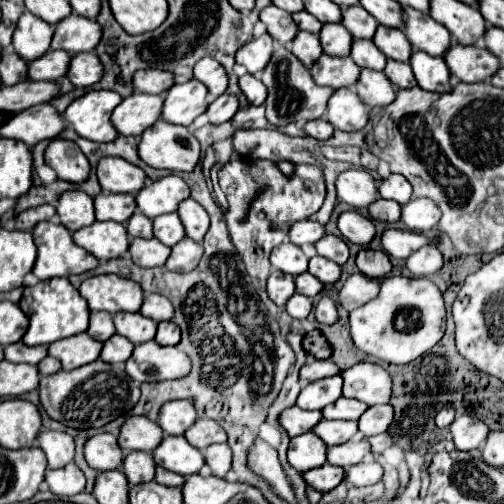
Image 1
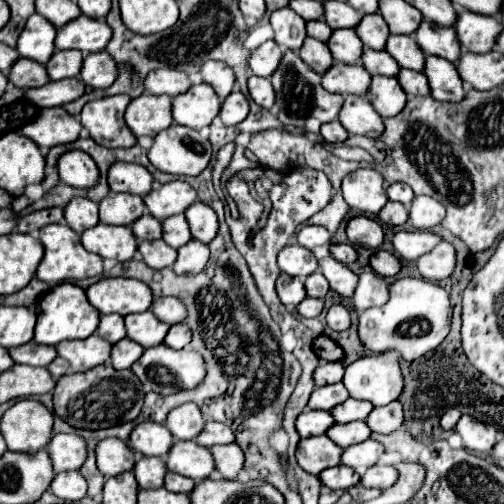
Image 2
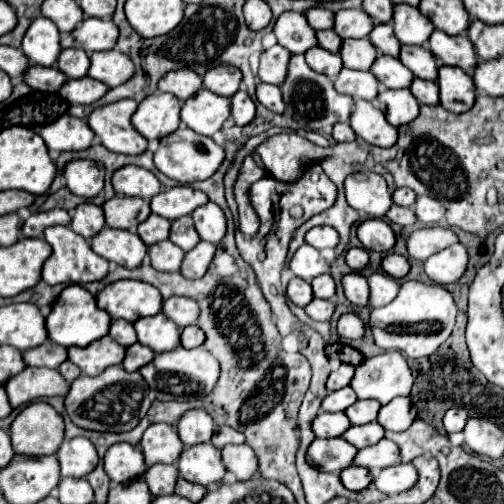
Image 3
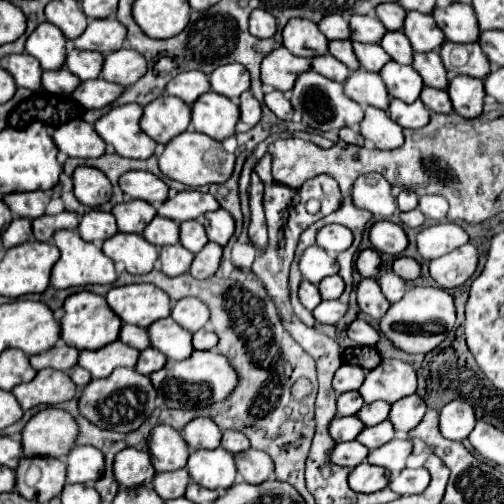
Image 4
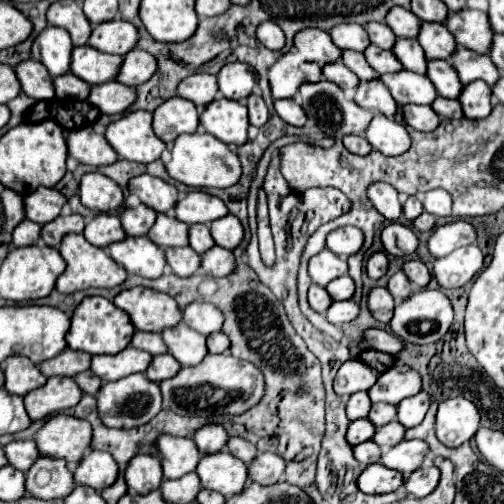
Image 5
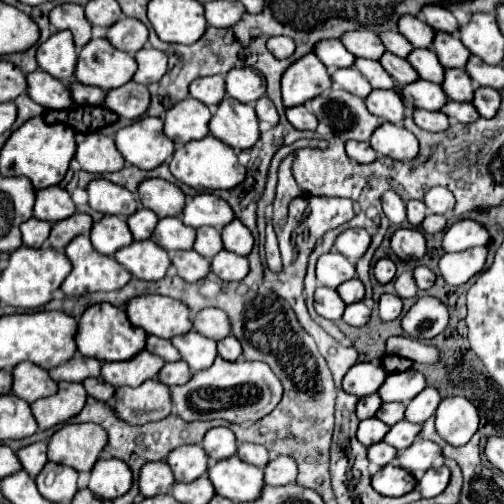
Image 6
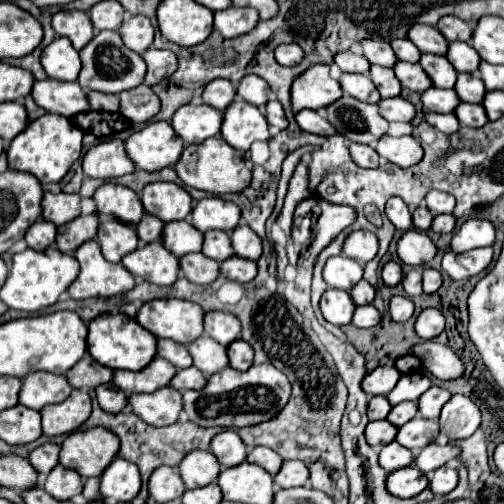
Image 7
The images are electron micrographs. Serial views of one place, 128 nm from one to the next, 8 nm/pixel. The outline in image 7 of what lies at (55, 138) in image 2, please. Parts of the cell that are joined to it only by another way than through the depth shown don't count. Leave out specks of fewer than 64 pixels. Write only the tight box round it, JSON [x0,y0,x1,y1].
[82,138,134,178]

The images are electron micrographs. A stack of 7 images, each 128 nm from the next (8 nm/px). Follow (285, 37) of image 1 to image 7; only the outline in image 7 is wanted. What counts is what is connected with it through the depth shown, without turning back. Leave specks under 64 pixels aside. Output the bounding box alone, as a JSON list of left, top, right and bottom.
[334,50,370,72]

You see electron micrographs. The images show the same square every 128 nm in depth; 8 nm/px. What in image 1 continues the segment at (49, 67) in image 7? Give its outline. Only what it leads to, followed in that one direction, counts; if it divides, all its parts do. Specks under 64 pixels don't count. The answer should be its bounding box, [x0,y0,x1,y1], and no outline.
[12,12,54,62]

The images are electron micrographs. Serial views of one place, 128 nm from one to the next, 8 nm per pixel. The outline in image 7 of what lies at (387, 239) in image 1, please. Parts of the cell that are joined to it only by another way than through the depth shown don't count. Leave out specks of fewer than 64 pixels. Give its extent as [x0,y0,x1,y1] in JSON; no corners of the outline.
[450,220,494,252]

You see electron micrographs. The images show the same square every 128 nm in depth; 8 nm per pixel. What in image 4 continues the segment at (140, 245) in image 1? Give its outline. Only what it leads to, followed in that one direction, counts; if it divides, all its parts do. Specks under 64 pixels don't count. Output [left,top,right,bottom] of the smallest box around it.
[160,244,192,276]

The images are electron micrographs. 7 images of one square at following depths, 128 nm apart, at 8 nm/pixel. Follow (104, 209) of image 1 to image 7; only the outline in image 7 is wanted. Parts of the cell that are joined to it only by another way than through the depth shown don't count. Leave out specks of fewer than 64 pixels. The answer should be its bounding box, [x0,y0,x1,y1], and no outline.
[136,214,164,242]

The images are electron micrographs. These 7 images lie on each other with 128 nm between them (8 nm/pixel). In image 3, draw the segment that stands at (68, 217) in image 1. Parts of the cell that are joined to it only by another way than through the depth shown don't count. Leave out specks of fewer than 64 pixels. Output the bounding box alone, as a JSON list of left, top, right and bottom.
[70,202,106,240]

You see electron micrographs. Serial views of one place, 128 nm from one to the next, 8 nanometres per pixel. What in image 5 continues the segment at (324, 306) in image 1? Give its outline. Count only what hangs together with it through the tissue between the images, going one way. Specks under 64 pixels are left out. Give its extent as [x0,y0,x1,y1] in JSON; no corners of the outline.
[364,328,402,354]

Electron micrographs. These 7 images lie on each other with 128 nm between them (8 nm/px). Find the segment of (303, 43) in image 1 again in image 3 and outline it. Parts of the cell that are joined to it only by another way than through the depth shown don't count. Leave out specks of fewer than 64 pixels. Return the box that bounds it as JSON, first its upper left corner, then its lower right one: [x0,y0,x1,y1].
[306,46,342,78]

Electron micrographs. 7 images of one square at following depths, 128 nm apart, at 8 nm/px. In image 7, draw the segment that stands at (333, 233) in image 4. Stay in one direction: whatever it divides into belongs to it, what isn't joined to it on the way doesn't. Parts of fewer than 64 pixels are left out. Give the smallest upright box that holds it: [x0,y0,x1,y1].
[342,230,378,264]

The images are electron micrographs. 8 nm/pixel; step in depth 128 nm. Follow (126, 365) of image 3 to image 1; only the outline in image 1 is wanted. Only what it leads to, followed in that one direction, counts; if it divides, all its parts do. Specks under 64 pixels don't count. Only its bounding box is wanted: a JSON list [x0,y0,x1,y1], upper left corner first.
[100,336,134,364]

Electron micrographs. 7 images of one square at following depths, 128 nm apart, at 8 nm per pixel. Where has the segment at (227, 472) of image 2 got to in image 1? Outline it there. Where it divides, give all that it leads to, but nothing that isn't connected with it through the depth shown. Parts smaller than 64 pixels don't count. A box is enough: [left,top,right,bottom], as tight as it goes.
[204,444,232,478]

